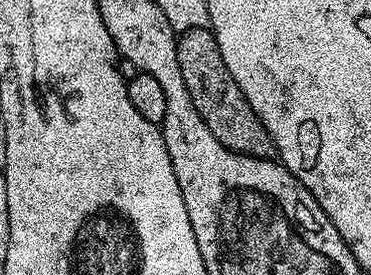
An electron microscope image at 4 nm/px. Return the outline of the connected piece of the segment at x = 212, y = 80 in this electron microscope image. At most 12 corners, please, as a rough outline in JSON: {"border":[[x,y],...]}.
{"border":[[208,26],[177,34],[187,96],[215,140],[273,158]]}

